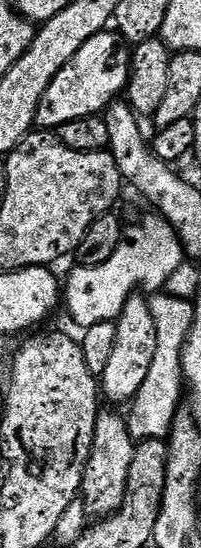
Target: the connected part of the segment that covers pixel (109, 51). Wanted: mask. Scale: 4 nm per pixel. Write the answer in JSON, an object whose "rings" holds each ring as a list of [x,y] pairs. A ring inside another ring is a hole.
{"rings":[[[113,32],[91,36],[75,56],[51,80],[47,92],[37,109],[36,125],[41,128],[56,128],[71,120],[100,115],[112,102],[118,101],[131,82],[131,54],[125,51],[122,39]]]}

